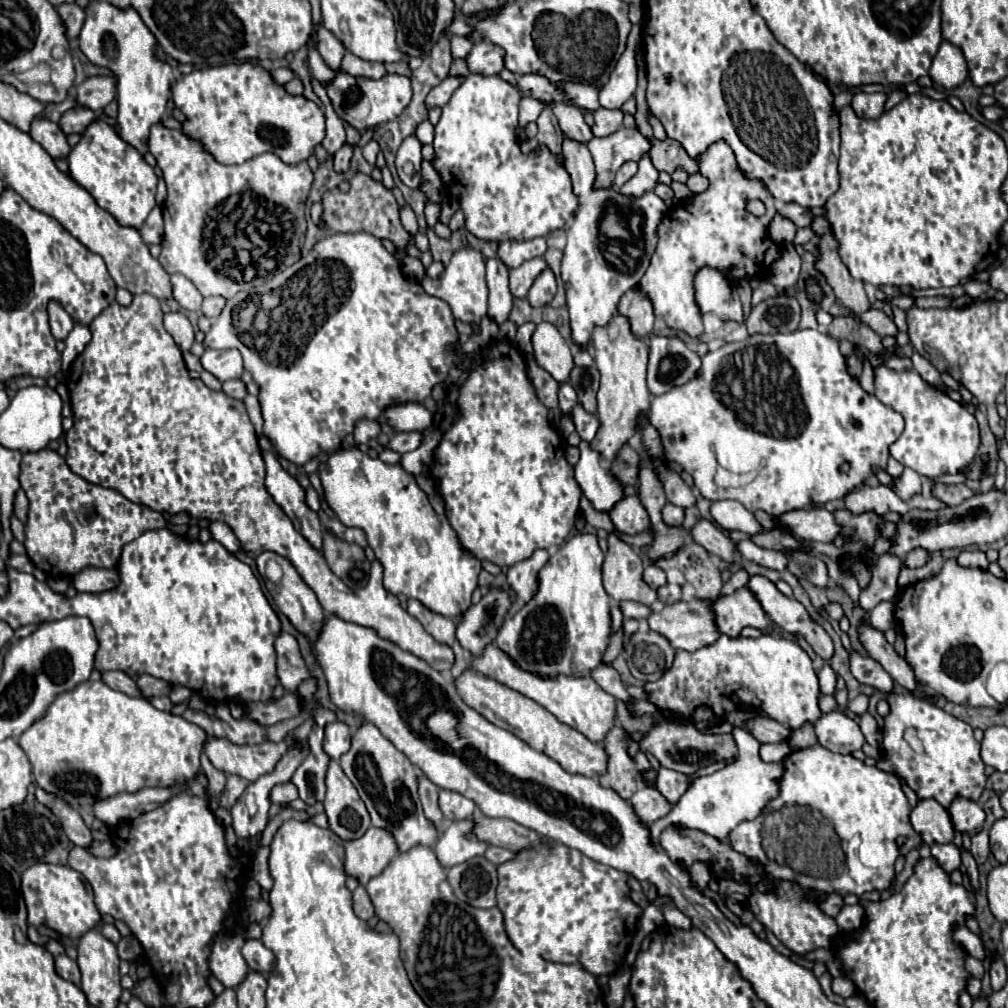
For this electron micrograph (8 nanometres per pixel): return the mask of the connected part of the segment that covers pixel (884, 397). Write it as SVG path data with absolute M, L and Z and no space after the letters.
M882 363L880 367L874 369L874 387L876 387L876 391L874 391L876 399L882 401L884 405L888 405L890 409L894 409L896 413L900 413L906 423L902 435L890 445L890 455L896 461L900 461L904 467L910 467L916 473L926 475L926 477L940 477L946 473L956 475L968 467L968 463L978 453L980 435L978 435L976 417L972 413L968 413L964 405L952 401L944 391L940 391L936 387L932 389L932 385L928 385L916 371L892 371L890 367L886 367L886 363Z

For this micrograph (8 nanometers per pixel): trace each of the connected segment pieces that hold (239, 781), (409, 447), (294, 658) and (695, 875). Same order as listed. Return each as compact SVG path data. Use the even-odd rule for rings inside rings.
M230 775L228 781L226 781L226 787L224 787L222 795L220 795L220 807L230 809L232 803L236 803L236 799L242 795L242 791L244 791L246 785L248 785L248 781L244 781L242 777Z
M400 431L400 433L396 433L390 439L388 449L398 451L398 453L408 453L414 451L414 449L418 449L418 445L422 443L422 439L424 439L424 433L422 431L408 431L408 433L406 431Z
M280 633L280 637L276 639L276 653L280 683L284 685L286 691L296 691L298 685L310 677L296 639L288 633Z
M694 863L690 869L688 869L688 875L690 875L690 881L692 885L698 889L698 891L704 891L708 881L712 879L712 873L708 869L706 863Z

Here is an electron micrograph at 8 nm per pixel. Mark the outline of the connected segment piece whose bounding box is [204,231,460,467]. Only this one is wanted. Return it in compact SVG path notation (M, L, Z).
M360 231L360 233L334 233L322 241L318 241L312 251L296 261L292 267L276 275L270 283L264 285L264 293L256 291L240 291L232 299L226 301L224 311L214 321L212 329L206 333L204 347L212 349L226 349L236 347L244 357L246 371L252 373L254 381L260 385L260 405L262 405L262 417L264 417L264 435L272 441L278 455L288 459L290 463L302 467L312 457L316 457L322 451L332 451L338 445L342 445L344 435L352 433L354 423L358 419L378 419L390 405L402 405L402 403L424 403L424 399L432 393L434 385L442 383L448 377L450 367L454 365L454 355L458 351L458 331L454 325L454 315L442 299L436 299L428 295L418 281L408 279L402 273L400 263L394 259L392 253L388 253L380 239L374 235Z

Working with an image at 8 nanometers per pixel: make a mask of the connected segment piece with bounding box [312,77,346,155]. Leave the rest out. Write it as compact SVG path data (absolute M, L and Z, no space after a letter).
M312 77L312 87L320 98L326 115L326 136L322 145L329 154L333 155L346 142L343 121L334 111L325 88L314 77Z

